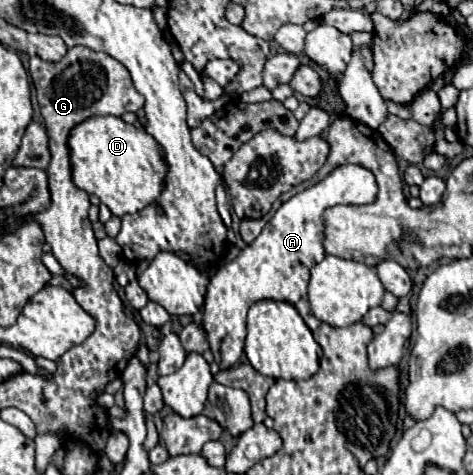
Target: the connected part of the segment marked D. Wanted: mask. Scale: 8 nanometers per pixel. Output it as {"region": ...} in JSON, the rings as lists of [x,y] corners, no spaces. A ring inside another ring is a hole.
{"region":[[[113,115],[91,117],[71,131],[69,149],[75,185],[89,195],[97,195],[113,215],[137,213],[149,203],[163,213],[159,193],[167,177],[167,161],[163,161],[163,147],[143,127],[129,125]]]}

